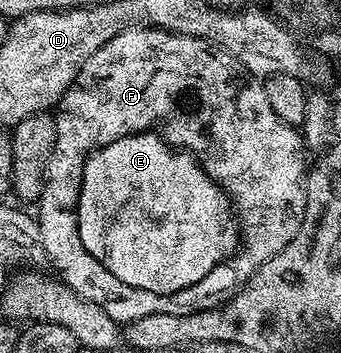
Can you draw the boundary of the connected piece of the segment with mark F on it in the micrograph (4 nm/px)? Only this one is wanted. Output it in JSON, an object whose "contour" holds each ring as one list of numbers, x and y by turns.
{"contour":[[135,25,104,43,81,66,75,81,57,104,55,118,55,149,45,166,45,184,35,207,39,244,45,250,50,265,57,270,56,278,84,299,103,297,103,291,113,291,115,277,113,273,103,269,103,265,95,261,95,257,91,257,87,249,83,249,77,228,77,198,83,165,98,147,105,147,123,135,150,130,154,126,152,123,165,119,163,138,166,143,196,155,197,159,205,159,205,147,209,147,209,170,206,173,212,178,215,175,225,175,225,171,221,171,221,163,217,163,217,159,225,159,221,151,233,151,233,147,249,147,249,151,253,151,253,147,273,147,273,131,277,120,275,109,271,109,271,104,267,101,262,80,250,75,234,55,214,47,206,39,176,35,159,27,140,25]]}

